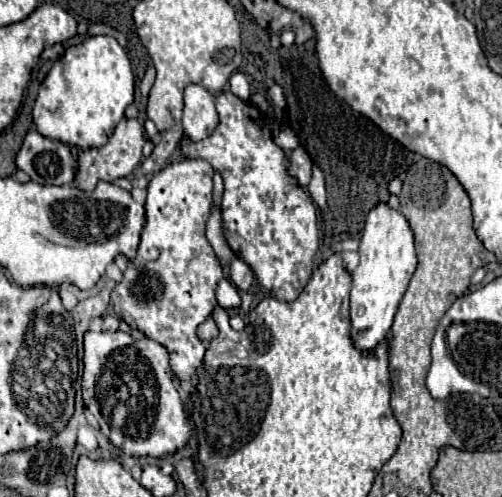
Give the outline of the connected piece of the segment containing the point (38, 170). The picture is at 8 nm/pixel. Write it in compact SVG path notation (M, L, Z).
M31 129L23 139L21 151L17 155L17 167L23 169L31 177L31 181L41 183L41 185L65 185L65 183L71 183L77 175L77 159L71 147L61 141L47 139L35 129Z

